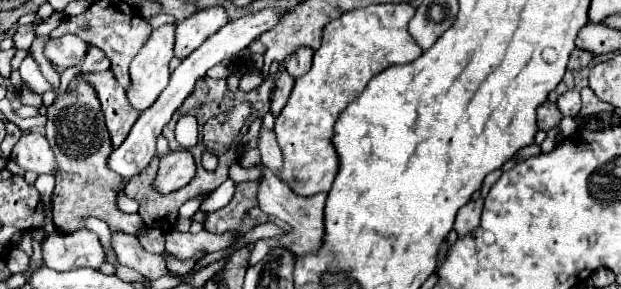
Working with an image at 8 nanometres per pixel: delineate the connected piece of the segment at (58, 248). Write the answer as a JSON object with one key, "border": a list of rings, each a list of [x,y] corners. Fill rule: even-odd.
{"border":[[[44,204],[44,240],[42,258],[44,266],[68,272],[78,268],[98,268],[104,262],[104,250],[98,236],[90,230],[80,230],[76,234],[58,234],[48,220],[48,204]]]}

